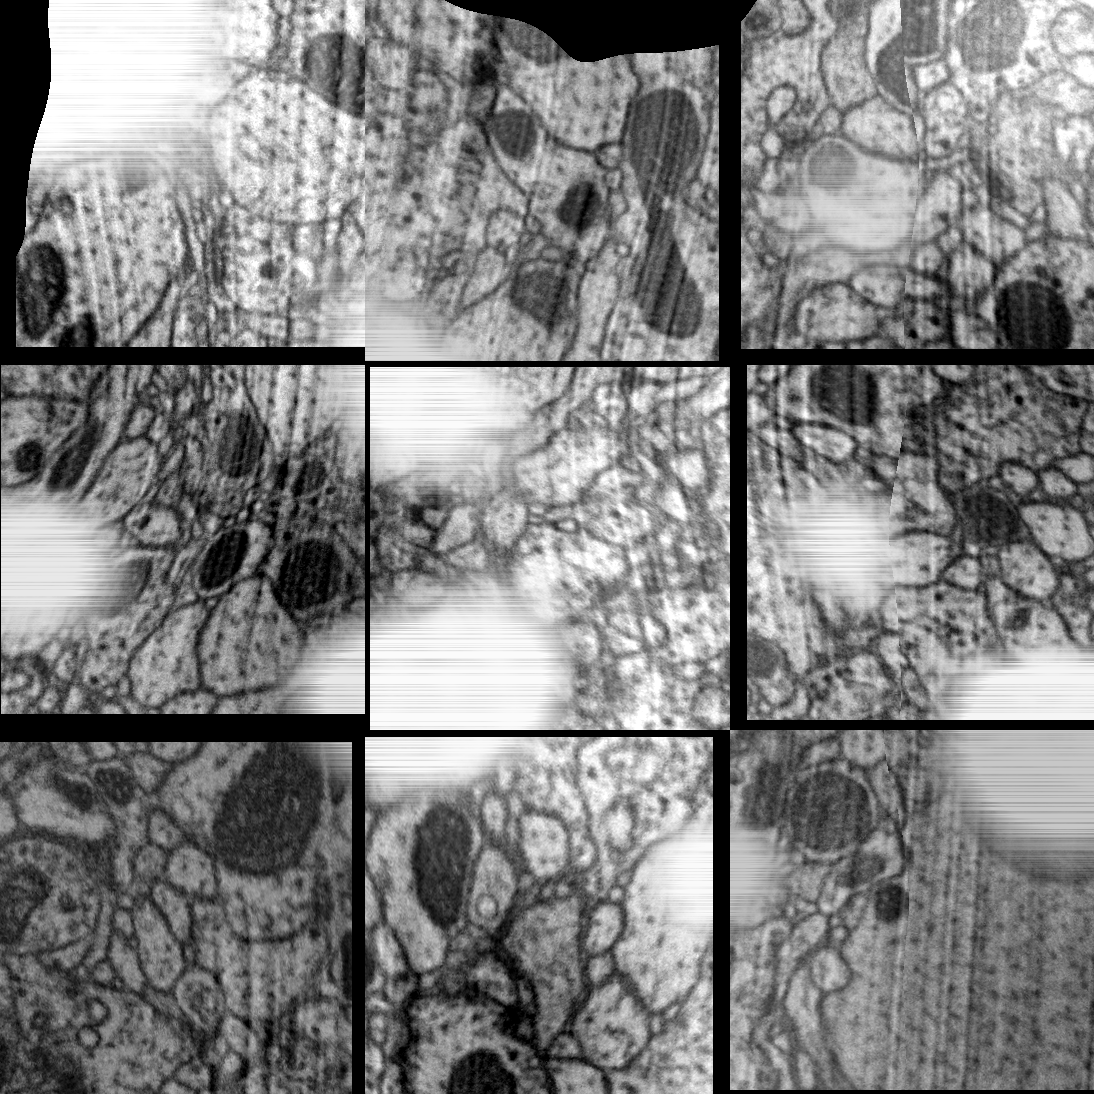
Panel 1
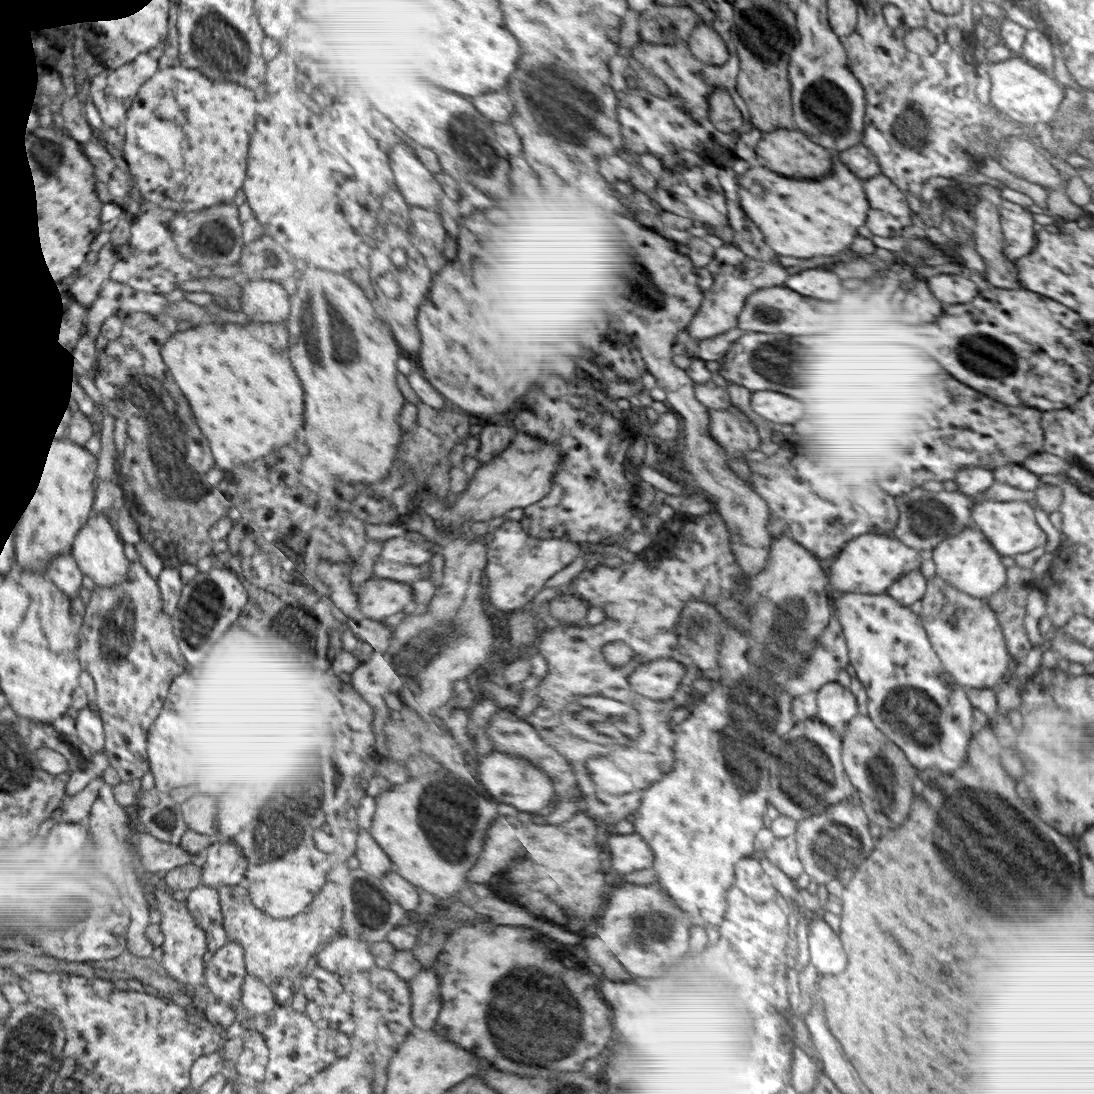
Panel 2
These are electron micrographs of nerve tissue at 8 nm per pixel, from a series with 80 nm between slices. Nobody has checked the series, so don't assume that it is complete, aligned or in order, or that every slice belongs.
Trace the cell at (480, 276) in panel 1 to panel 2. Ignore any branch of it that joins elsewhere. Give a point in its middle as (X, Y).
(428, 236)

